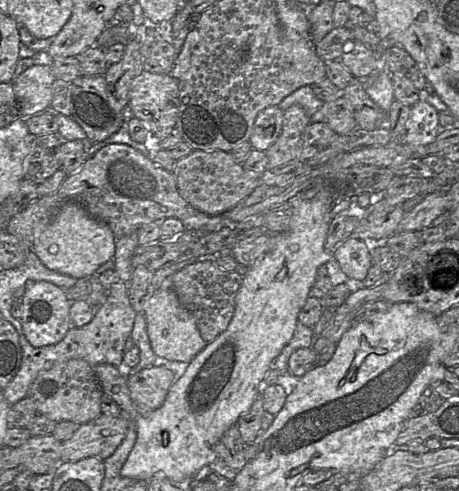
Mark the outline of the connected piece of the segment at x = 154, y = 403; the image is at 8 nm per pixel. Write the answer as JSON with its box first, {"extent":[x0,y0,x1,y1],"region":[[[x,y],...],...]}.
{"extent":[126,366,175,414],"region":[[[150,366],[127,374],[126,380],[137,413],[149,414],[162,406],[175,377],[164,366]]]}

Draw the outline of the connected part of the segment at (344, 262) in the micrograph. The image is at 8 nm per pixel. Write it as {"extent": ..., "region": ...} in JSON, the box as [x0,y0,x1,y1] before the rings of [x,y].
{"extent":[332,237,373,283],"region":[[[356,237],[343,241],[332,254],[343,274],[352,283],[361,283],[373,265],[371,243]]]}

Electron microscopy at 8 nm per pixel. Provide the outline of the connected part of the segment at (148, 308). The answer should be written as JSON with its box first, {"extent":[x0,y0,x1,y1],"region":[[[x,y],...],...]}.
{"extent":[143,288,206,363],"region":[[[173,288],[156,289],[145,303],[143,315],[151,348],[159,358],[189,363],[206,345],[194,317],[181,305]]]}

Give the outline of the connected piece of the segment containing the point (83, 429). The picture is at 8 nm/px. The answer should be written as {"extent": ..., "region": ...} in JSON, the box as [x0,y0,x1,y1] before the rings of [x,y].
{"extent":[60,414,129,462],"region":[[[101,414],[80,425],[70,439],[62,442],[60,462],[77,462],[88,457],[104,461],[125,439],[129,424],[124,415],[113,417]]]}

